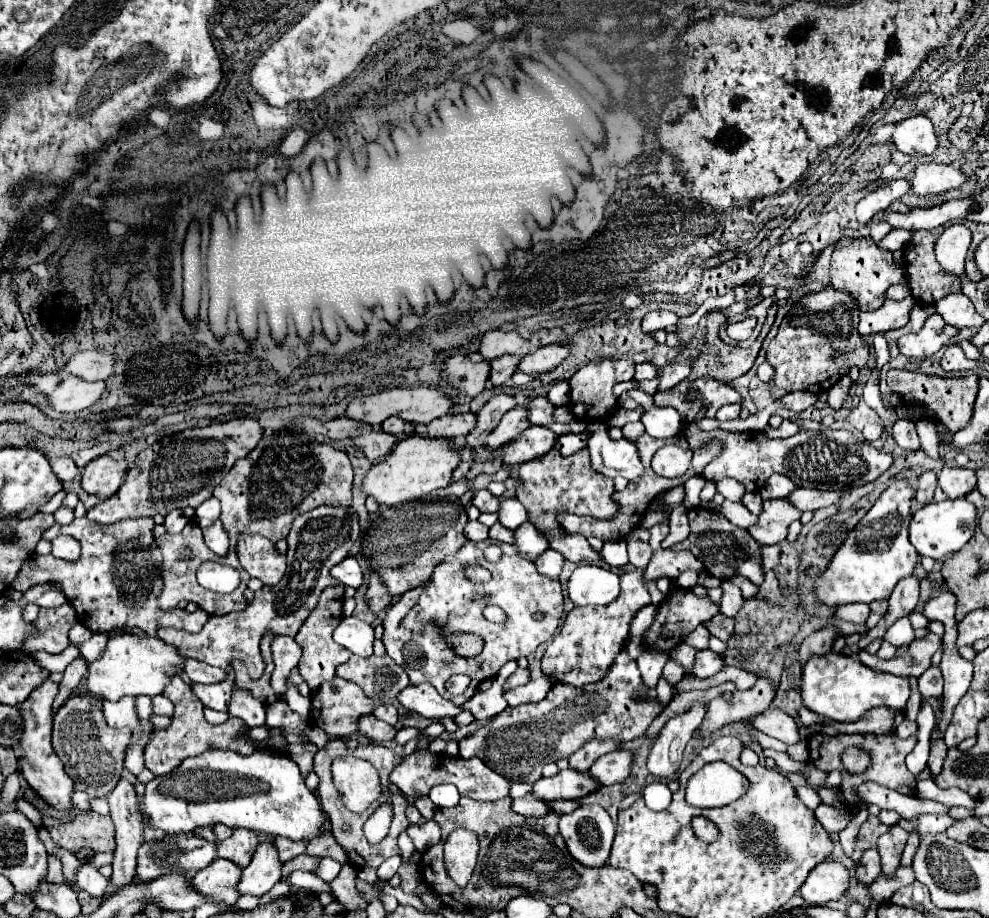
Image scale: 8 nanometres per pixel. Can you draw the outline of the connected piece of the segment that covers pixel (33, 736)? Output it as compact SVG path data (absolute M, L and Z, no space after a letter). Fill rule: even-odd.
M50 678L42 682L42 686L38 686L26 702L20 704L20 712L24 718L24 734L20 740L20 748L24 752L24 758L20 760L20 768L22 768L22 776L28 782L28 786L42 798L46 800L52 808L60 810L60 812L72 812L72 794L74 794L74 780L70 780L70 776L64 772L62 762L58 760L58 756L52 750L52 742L50 742L50 730L52 730L52 700L58 692L58 684L52 682Z

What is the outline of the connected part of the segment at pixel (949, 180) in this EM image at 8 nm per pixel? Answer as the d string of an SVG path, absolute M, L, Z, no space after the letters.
M922 164L910 178L912 192L920 196L942 194L950 188L960 188L968 182L968 176L952 164Z

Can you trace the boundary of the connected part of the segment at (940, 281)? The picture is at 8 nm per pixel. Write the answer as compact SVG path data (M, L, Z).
M943 226L931 231L911 231L911 240L904 246L912 296L926 304L936 304L946 294L962 292L961 279L946 274L934 256L934 242L942 232Z

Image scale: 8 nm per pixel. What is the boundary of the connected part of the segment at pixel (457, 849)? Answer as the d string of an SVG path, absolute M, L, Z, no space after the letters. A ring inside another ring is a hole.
M464 828L454 830L444 844L444 862L450 878L458 886L466 886L478 858L478 838Z

